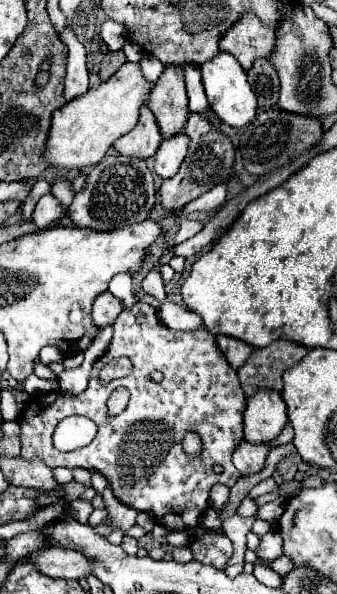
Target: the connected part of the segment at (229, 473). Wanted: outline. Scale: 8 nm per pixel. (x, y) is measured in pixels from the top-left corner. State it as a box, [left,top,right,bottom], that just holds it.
[20,303,246,529]

